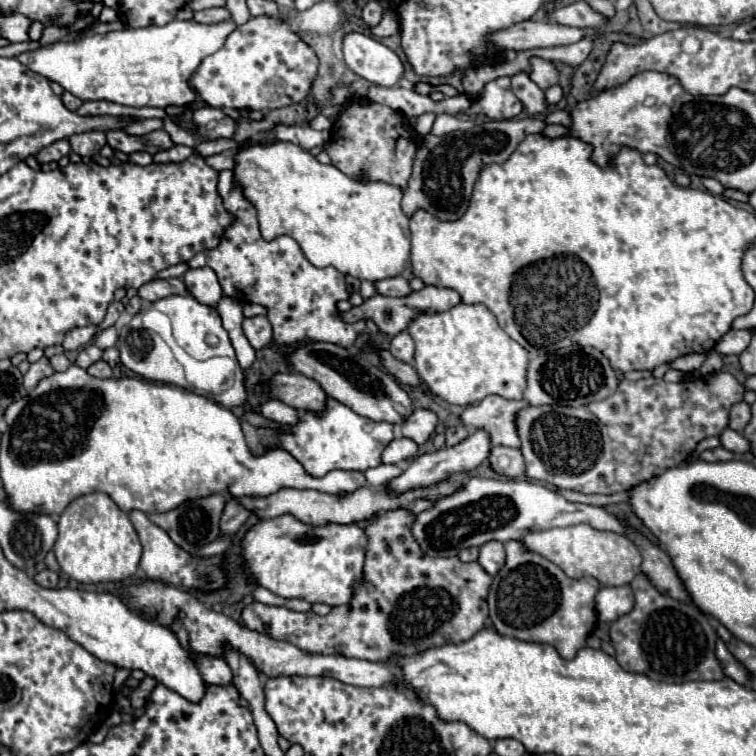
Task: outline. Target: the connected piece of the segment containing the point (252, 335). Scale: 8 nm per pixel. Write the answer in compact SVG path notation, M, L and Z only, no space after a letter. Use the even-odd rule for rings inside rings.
M253 316L253 318L245 318L243 320L243 332L247 336L247 340L251 342L251 346L255 350L267 346L271 342L271 326L269 320L265 316Z

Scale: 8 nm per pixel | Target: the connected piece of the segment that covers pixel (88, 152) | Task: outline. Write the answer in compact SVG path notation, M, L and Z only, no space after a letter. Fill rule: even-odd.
M85 132L69 138L71 150L79 156L93 156L105 146L105 132Z

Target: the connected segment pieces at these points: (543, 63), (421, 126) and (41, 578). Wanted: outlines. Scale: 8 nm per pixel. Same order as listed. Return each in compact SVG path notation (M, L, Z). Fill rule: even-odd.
M531 56L529 58L529 64L531 64L529 78L537 86L541 86L541 90L547 90L547 88L559 84L559 70L555 68L555 62L553 60L545 60L545 58L539 58L539 56Z
M425 113L417 117L417 122L415 125L416 133L420 136L425 136L429 134L436 117L437 115L433 113Z
M43 570L43 572L37 572L35 574L35 582L43 588L55 588L57 586L57 580L59 580L59 574L53 572L53 570Z

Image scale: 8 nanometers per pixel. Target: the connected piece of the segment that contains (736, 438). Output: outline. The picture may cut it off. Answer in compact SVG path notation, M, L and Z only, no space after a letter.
M725 428L721 432L719 440L721 440L721 446L723 448L727 448L731 452L737 452L737 454L743 454L743 452L749 450L749 442L743 438L743 434L739 434L739 432L731 430L731 428Z

